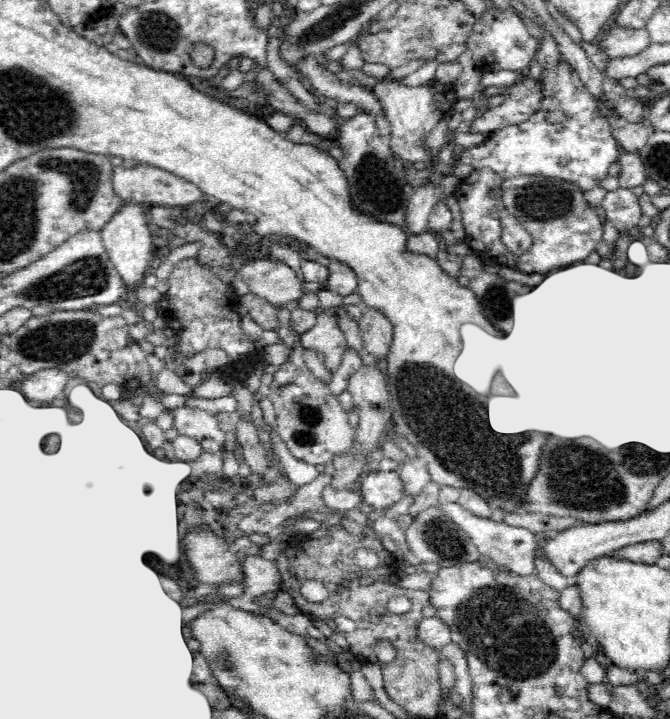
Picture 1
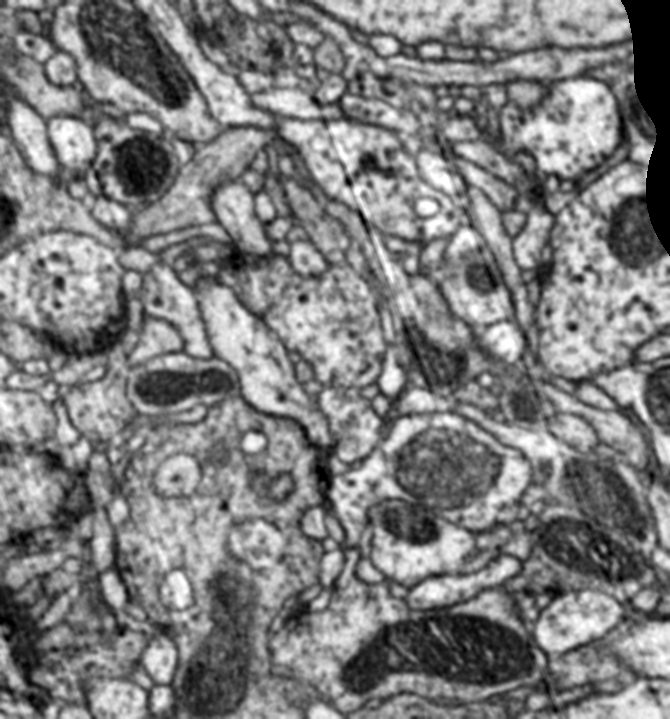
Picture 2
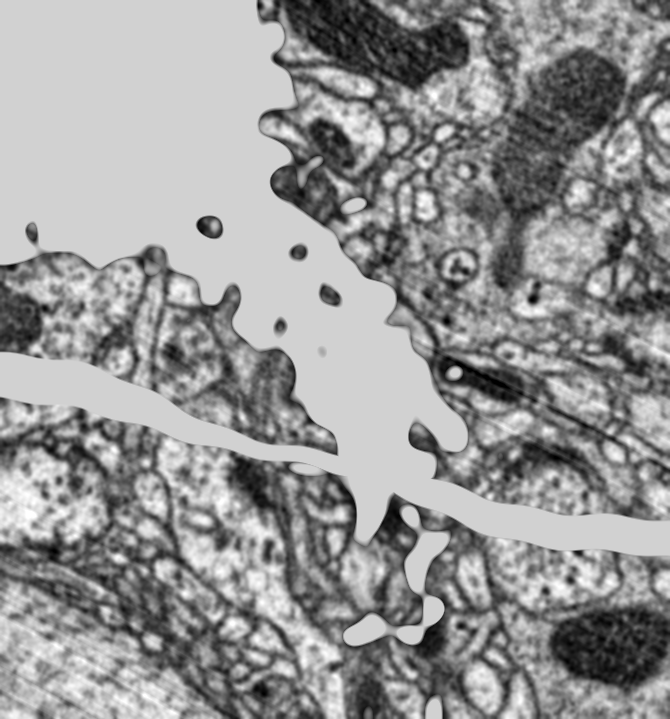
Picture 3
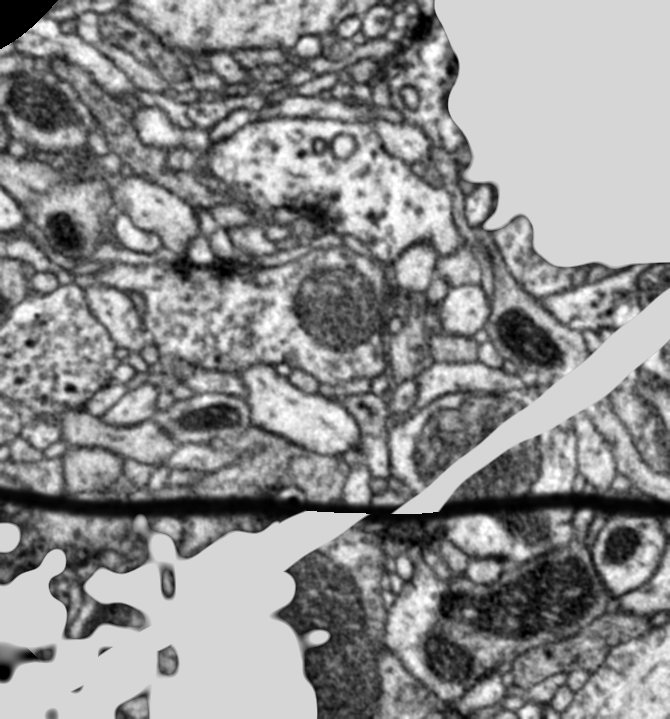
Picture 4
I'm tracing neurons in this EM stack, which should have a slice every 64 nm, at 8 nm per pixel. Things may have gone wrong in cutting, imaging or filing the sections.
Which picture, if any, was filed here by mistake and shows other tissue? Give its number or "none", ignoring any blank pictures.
1

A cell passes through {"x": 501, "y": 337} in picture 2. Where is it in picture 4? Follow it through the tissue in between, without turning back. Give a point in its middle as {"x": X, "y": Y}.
{"x": 467, "y": 310}

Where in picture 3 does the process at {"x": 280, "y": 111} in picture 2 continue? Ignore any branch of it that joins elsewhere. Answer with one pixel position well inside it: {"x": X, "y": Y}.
{"x": 266, "y": 638}

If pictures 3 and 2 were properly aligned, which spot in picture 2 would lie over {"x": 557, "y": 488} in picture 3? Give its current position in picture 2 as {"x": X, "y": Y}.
{"x": 76, "y": 315}

